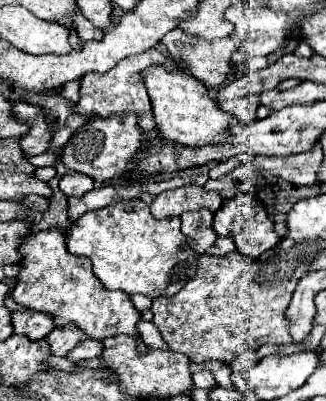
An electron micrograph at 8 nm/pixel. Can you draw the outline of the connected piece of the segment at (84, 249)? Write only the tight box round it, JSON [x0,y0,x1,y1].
[66,200,198,296]

